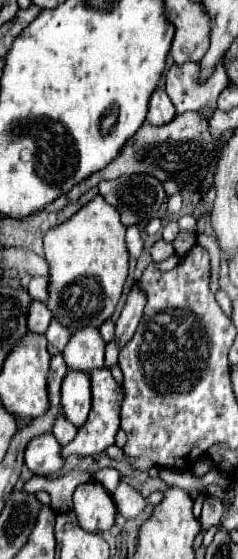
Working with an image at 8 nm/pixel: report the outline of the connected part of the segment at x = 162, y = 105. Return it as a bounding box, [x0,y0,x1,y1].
[148,86,176,126]

